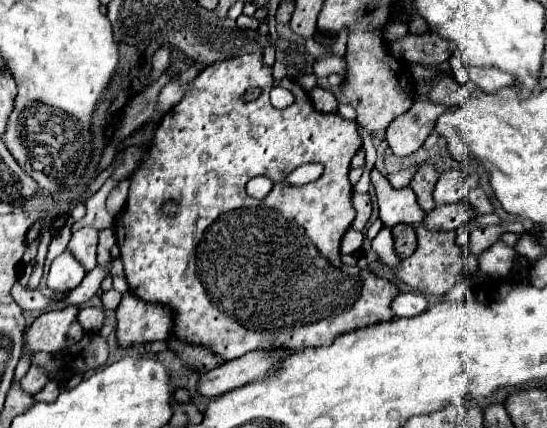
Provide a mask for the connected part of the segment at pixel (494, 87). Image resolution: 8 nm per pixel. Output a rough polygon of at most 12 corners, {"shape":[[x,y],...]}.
{"shape":[[468,66],[470,78],[486,92],[514,82],[498,68]]}

